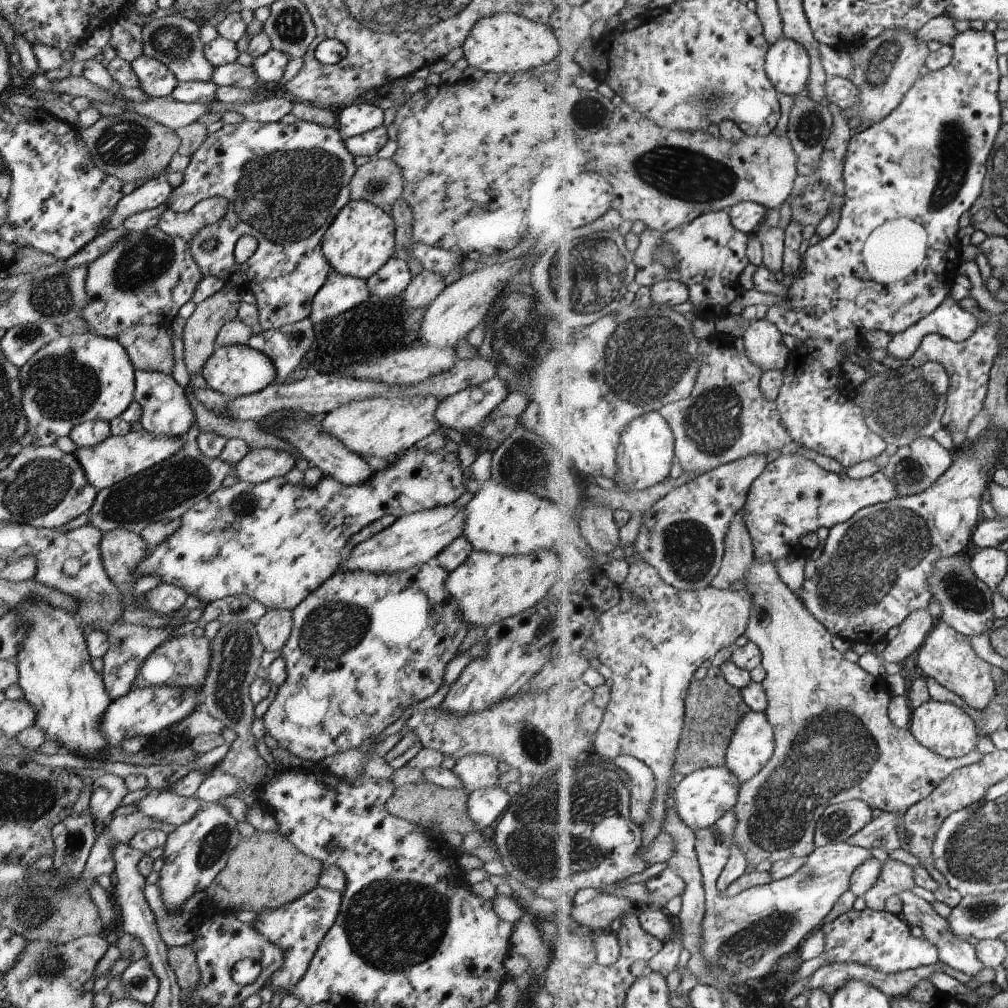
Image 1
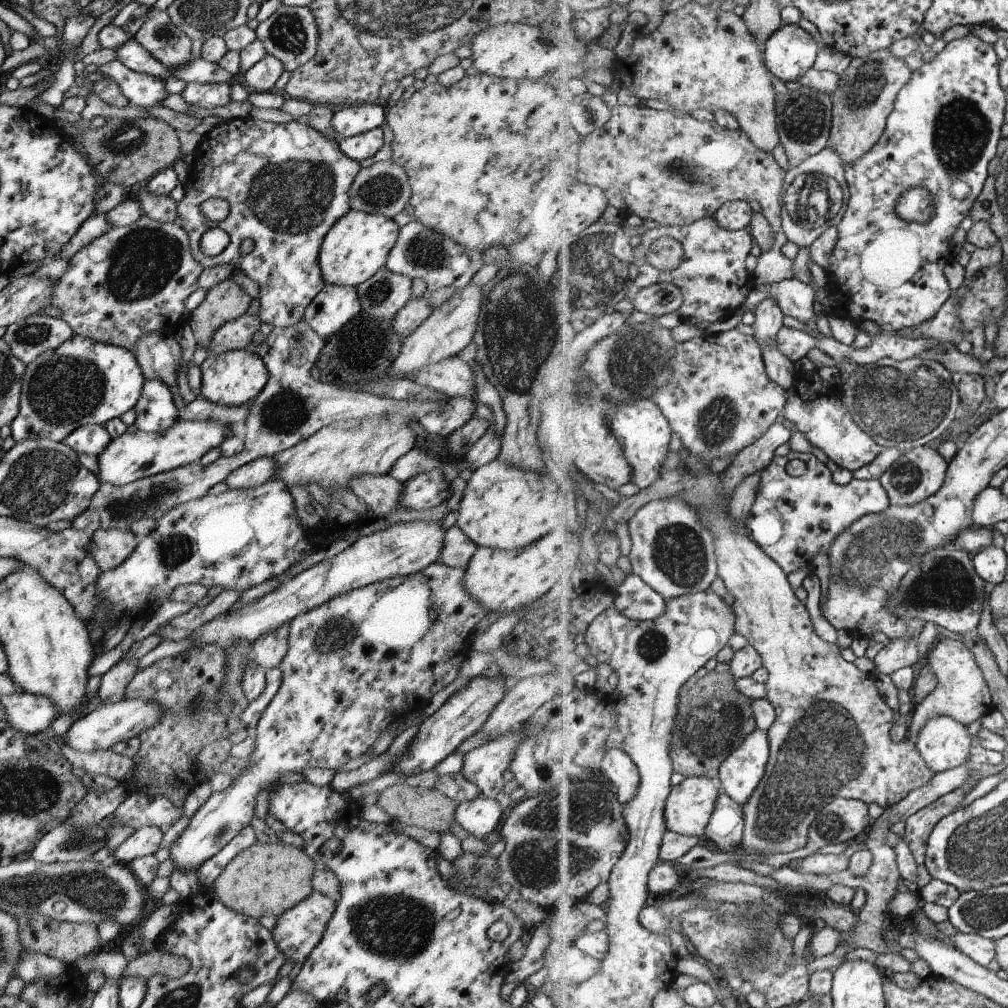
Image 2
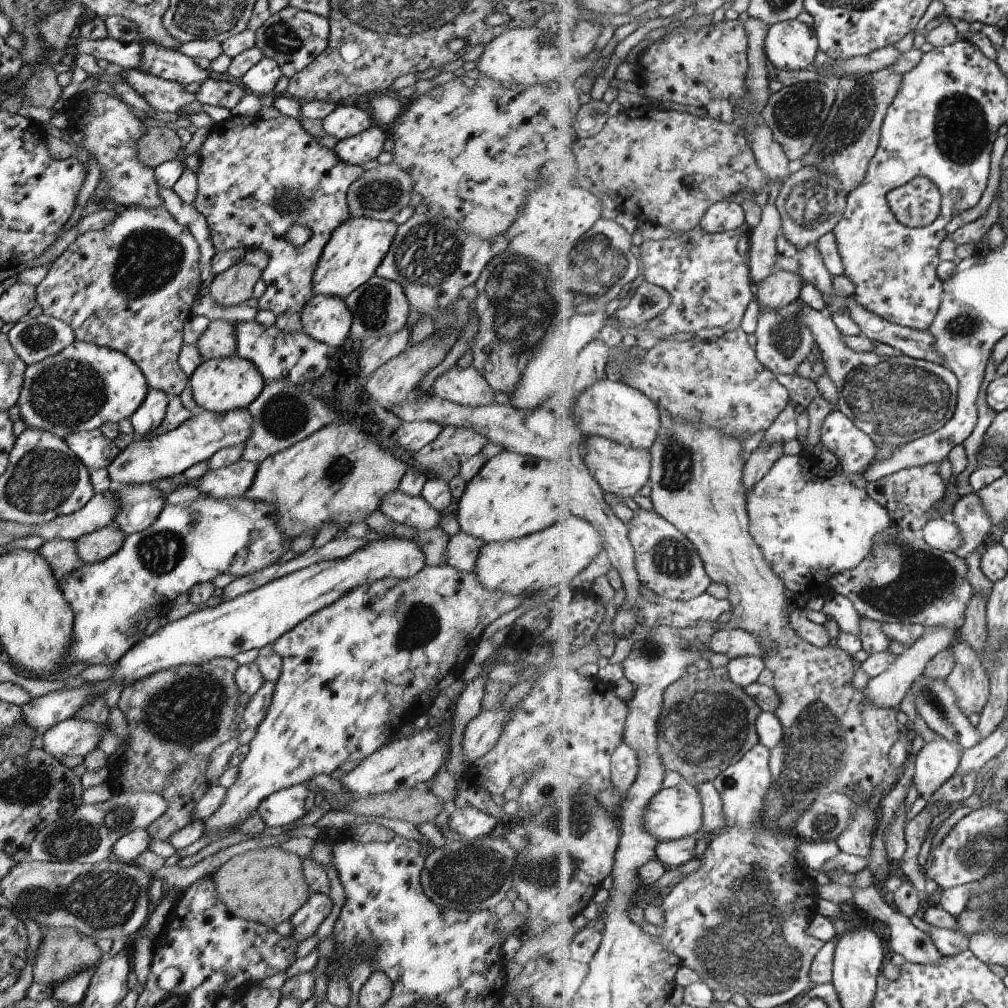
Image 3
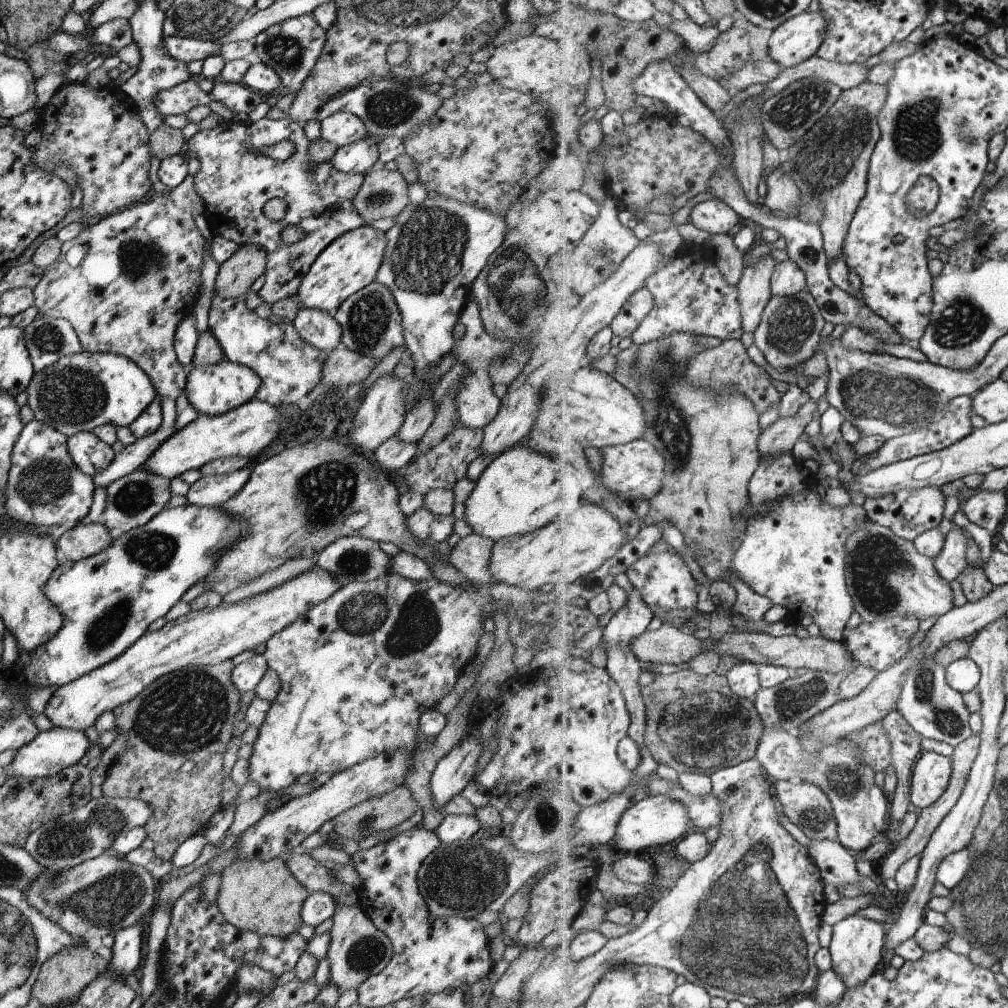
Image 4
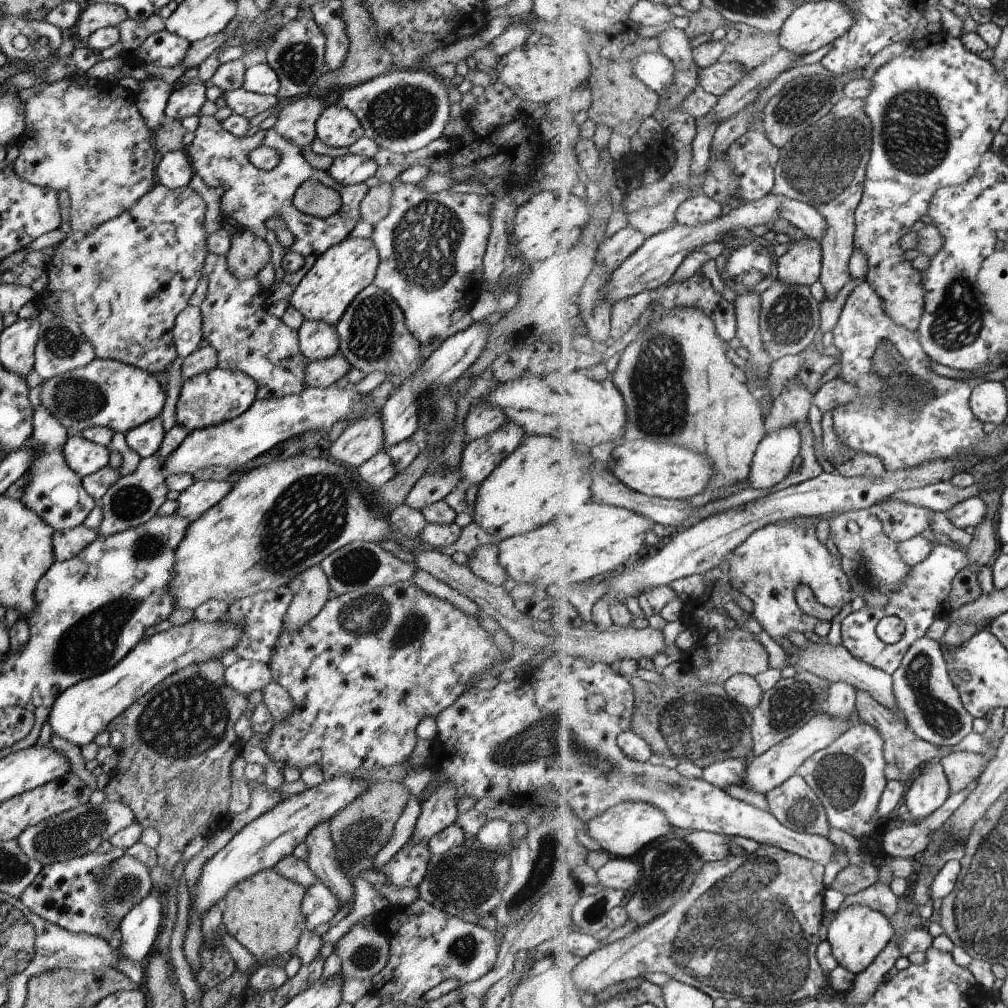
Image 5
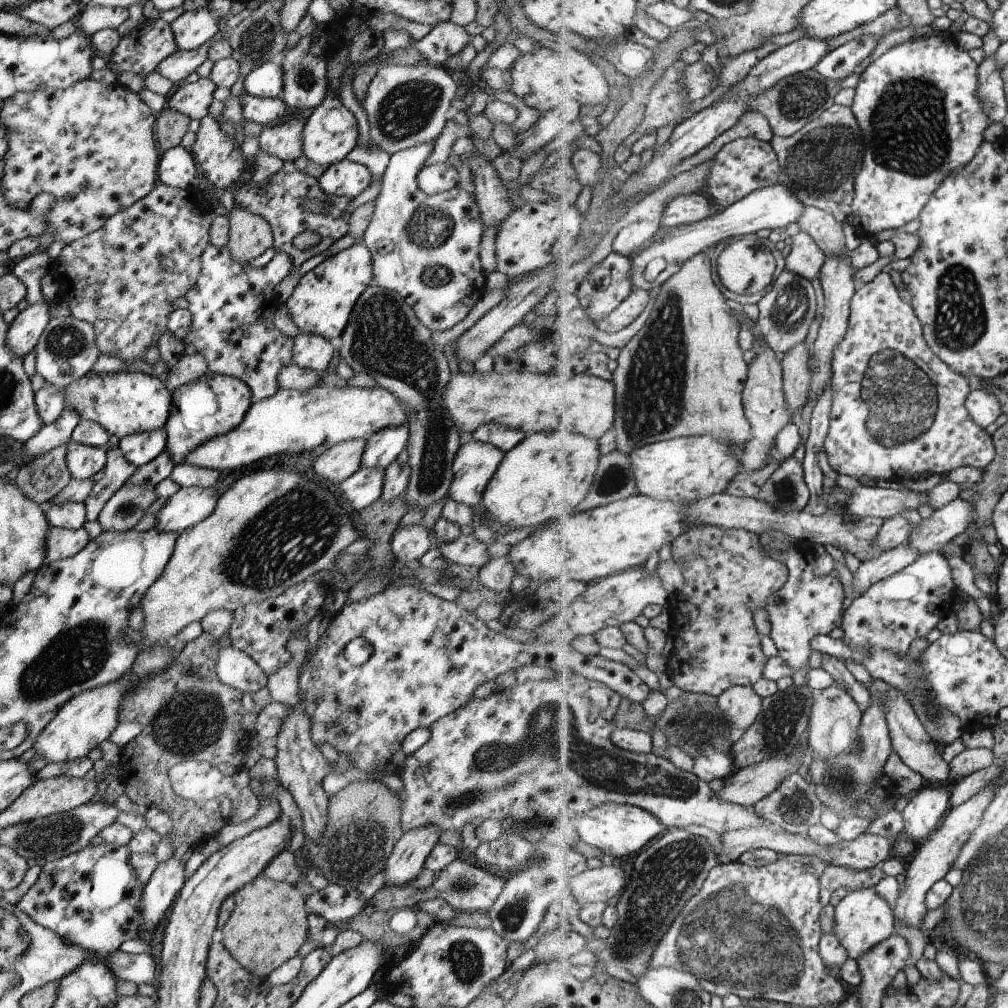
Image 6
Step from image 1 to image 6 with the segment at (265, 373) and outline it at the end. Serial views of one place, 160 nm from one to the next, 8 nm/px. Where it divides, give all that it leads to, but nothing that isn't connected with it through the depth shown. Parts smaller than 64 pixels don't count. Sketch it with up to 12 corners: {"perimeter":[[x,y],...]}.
{"perimeter":[[206,372],[170,393],[175,465],[234,429],[251,402],[238,378]]}

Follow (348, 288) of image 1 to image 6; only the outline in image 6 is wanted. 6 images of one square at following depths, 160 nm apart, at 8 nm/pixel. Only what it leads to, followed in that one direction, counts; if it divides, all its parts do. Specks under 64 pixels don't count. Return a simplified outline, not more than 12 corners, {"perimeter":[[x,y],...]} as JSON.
{"perimeter":[[311,333],[294,336],[292,362],[325,371],[333,346]]}

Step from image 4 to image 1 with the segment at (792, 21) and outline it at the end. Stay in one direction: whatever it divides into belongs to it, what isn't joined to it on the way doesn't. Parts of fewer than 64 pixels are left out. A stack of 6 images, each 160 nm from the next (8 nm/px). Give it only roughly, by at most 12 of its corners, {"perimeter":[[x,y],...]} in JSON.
{"perimeter":[[791,38],[770,46],[766,72],[781,95],[804,94],[811,54]]}

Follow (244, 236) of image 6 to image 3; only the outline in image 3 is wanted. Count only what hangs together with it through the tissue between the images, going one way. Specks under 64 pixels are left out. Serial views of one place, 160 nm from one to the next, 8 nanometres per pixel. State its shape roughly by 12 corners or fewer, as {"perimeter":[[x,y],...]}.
{"perimeter":[[243,261],[216,274],[209,296],[243,305],[261,271]]}

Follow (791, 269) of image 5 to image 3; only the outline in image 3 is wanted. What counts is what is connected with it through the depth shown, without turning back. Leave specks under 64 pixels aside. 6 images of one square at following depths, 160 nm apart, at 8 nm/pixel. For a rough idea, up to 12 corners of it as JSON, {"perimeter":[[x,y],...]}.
{"perimeter":[[773,273],[757,287],[756,301],[780,311],[801,294],[801,276]]}

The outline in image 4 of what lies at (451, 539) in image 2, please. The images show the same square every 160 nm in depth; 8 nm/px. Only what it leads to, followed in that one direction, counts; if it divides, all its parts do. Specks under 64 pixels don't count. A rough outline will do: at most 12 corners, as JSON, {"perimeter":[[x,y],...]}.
{"perimeter":[[471,533],[447,561],[464,580],[495,583],[487,563],[494,541]]}

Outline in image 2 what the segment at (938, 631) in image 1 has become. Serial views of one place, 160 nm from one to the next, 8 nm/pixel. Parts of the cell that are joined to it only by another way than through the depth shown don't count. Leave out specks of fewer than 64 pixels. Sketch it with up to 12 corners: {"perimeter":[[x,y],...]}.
{"perimeter":[[938,637],[924,663],[938,685],[915,703],[908,738],[931,717],[968,725],[994,709],[964,639]]}

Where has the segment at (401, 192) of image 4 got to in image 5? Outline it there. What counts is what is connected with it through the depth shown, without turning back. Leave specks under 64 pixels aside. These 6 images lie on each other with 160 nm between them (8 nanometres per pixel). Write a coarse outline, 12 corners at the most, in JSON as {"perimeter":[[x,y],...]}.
{"perimeter":[[392,183],[368,188],[359,201],[361,220],[374,225],[390,209]]}

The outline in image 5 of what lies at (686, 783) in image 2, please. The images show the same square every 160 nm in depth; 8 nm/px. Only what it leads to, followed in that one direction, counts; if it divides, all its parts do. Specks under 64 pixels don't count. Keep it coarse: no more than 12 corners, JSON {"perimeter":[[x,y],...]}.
{"perimeter":[[618,804],[586,825],[611,856],[633,858],[676,833],[660,806]]}

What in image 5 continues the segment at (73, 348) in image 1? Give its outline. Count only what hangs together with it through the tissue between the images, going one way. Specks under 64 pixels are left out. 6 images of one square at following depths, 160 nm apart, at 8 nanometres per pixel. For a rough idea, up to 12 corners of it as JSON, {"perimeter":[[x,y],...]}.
{"perimeter":[[118,360],[40,385],[40,404],[74,434],[158,417],[156,377]]}

